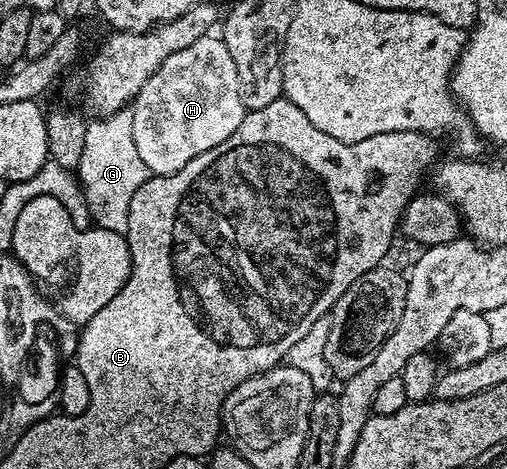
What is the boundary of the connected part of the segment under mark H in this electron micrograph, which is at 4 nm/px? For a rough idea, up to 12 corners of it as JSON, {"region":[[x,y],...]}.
{"region":[[209,34],[166,58],[130,105],[134,146],[169,176],[246,109]]}

